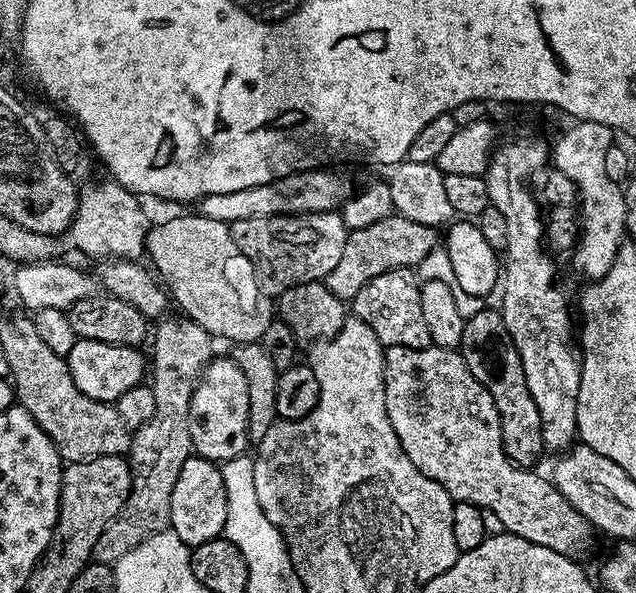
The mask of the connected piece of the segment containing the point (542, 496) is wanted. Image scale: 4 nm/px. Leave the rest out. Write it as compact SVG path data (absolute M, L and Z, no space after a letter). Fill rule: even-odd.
M433 345L424 349L385 348L384 397L388 421L392 421L392 429L396 429L396 437L404 453L408 453L408 461L412 461L424 477L432 477L451 499L470 502L494 514L503 532L524 537L524 541L532 541L532 545L544 545L544 549L552 549L569 559L585 560L585 555L594 547L594 526L558 492L547 476L545 479L537 475L537 470L517 467L506 456L496 405L488 389L472 377L461 350Z

